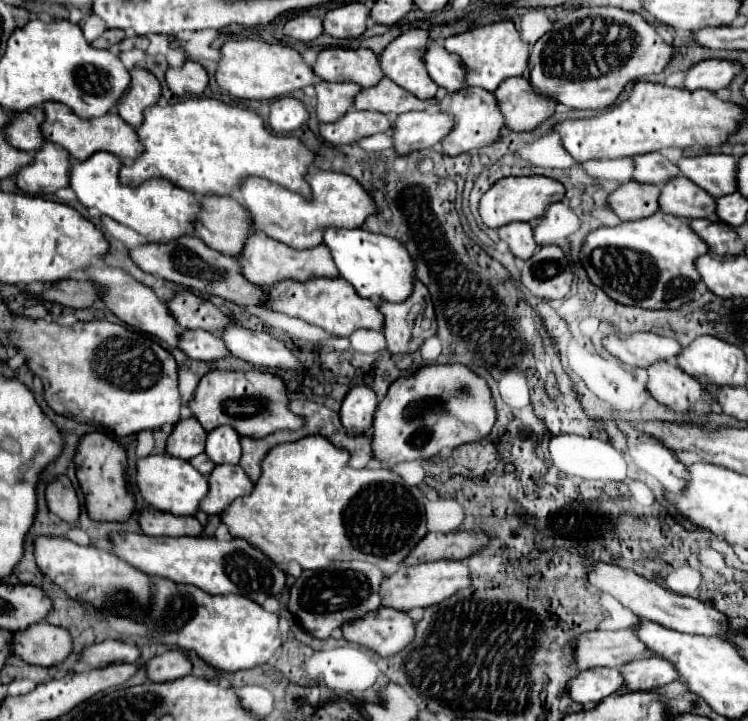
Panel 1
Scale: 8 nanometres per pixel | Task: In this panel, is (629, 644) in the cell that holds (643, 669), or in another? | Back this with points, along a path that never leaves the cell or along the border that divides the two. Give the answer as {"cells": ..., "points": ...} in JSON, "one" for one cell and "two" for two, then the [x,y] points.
{"cells":"two","points":[[621,669],[622,666],[625,666],[630,662],[635,662],[641,659],[653,658],[657,655]]}

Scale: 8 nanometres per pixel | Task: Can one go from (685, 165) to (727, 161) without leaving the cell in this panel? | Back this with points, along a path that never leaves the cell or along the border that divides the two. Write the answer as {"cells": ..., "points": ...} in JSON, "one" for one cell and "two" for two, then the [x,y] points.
{"cells":"one","points":[[701,173],[718,173]]}

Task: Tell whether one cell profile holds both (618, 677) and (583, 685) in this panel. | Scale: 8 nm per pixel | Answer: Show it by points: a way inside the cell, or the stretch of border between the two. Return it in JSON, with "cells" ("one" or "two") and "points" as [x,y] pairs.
{"cells":"one","points":[[617,679],[601,680]]}

